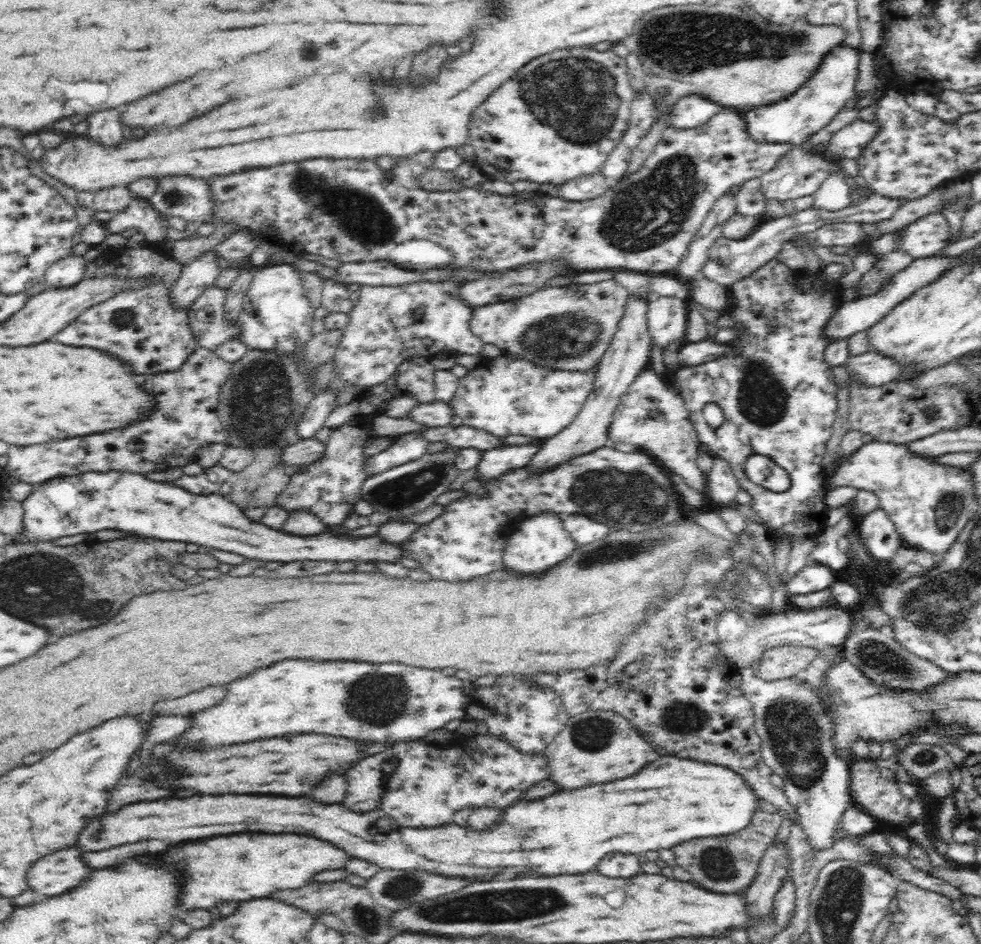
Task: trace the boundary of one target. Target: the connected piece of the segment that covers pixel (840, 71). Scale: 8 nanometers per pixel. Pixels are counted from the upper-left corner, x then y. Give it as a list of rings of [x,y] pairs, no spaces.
[[[849,46],[834,48],[818,68],[818,72],[798,88],[793,96],[764,107],[742,110],[746,120],[746,133],[760,144],[802,145],[810,136],[825,128],[846,102],[854,96],[854,87],[859,73],[859,54]]]

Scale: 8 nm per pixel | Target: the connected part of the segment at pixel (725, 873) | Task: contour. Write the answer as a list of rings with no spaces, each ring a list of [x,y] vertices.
[[[758,809],[748,828],[726,836],[690,840],[672,848],[672,852],[676,854],[678,866],[690,872],[693,882],[698,886],[721,893],[744,892],[756,876],[762,855],[776,838],[776,833],[782,824],[784,824],[784,818],[780,813],[768,813]]]

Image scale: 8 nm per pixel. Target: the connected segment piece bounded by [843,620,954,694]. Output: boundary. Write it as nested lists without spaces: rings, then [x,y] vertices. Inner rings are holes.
[[[860,620],[856,626],[856,632],[843,646],[844,657],[853,664],[872,684],[877,684],[880,688],[892,690],[892,692],[926,692],[942,682],[946,682],[952,672],[942,670],[938,664],[930,660],[924,660],[912,652],[906,652],[892,635],[878,632],[867,628],[867,624]]]

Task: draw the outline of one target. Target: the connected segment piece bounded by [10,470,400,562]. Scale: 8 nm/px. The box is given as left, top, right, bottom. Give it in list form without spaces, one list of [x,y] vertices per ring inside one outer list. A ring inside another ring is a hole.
[[[84,472],[80,476],[64,476],[48,480],[24,501],[22,530],[10,536],[18,544],[50,542],[82,532],[118,528],[161,541],[199,544],[240,554],[246,559],[262,560],[396,560],[400,550],[394,544],[380,544],[378,538],[332,538],[328,534],[300,538],[276,532],[260,522],[254,522],[242,509],[217,493],[195,495],[168,482],[146,480],[134,472]]]

